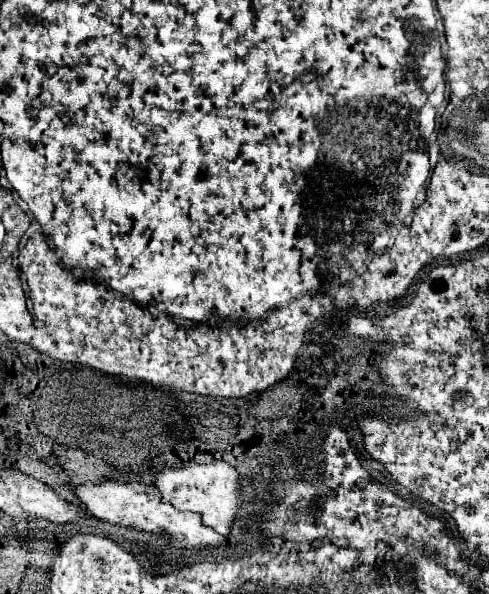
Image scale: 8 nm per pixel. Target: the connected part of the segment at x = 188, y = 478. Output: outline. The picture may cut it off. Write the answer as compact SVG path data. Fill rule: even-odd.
M217 461L209 465L191 465L183 469L163 469L157 475L155 487L163 493L163 501L171 503L179 511L191 511L201 515L203 525L215 529L221 535L229 535L237 511L239 511L239 497L241 497L241 481L235 467L229 463Z

